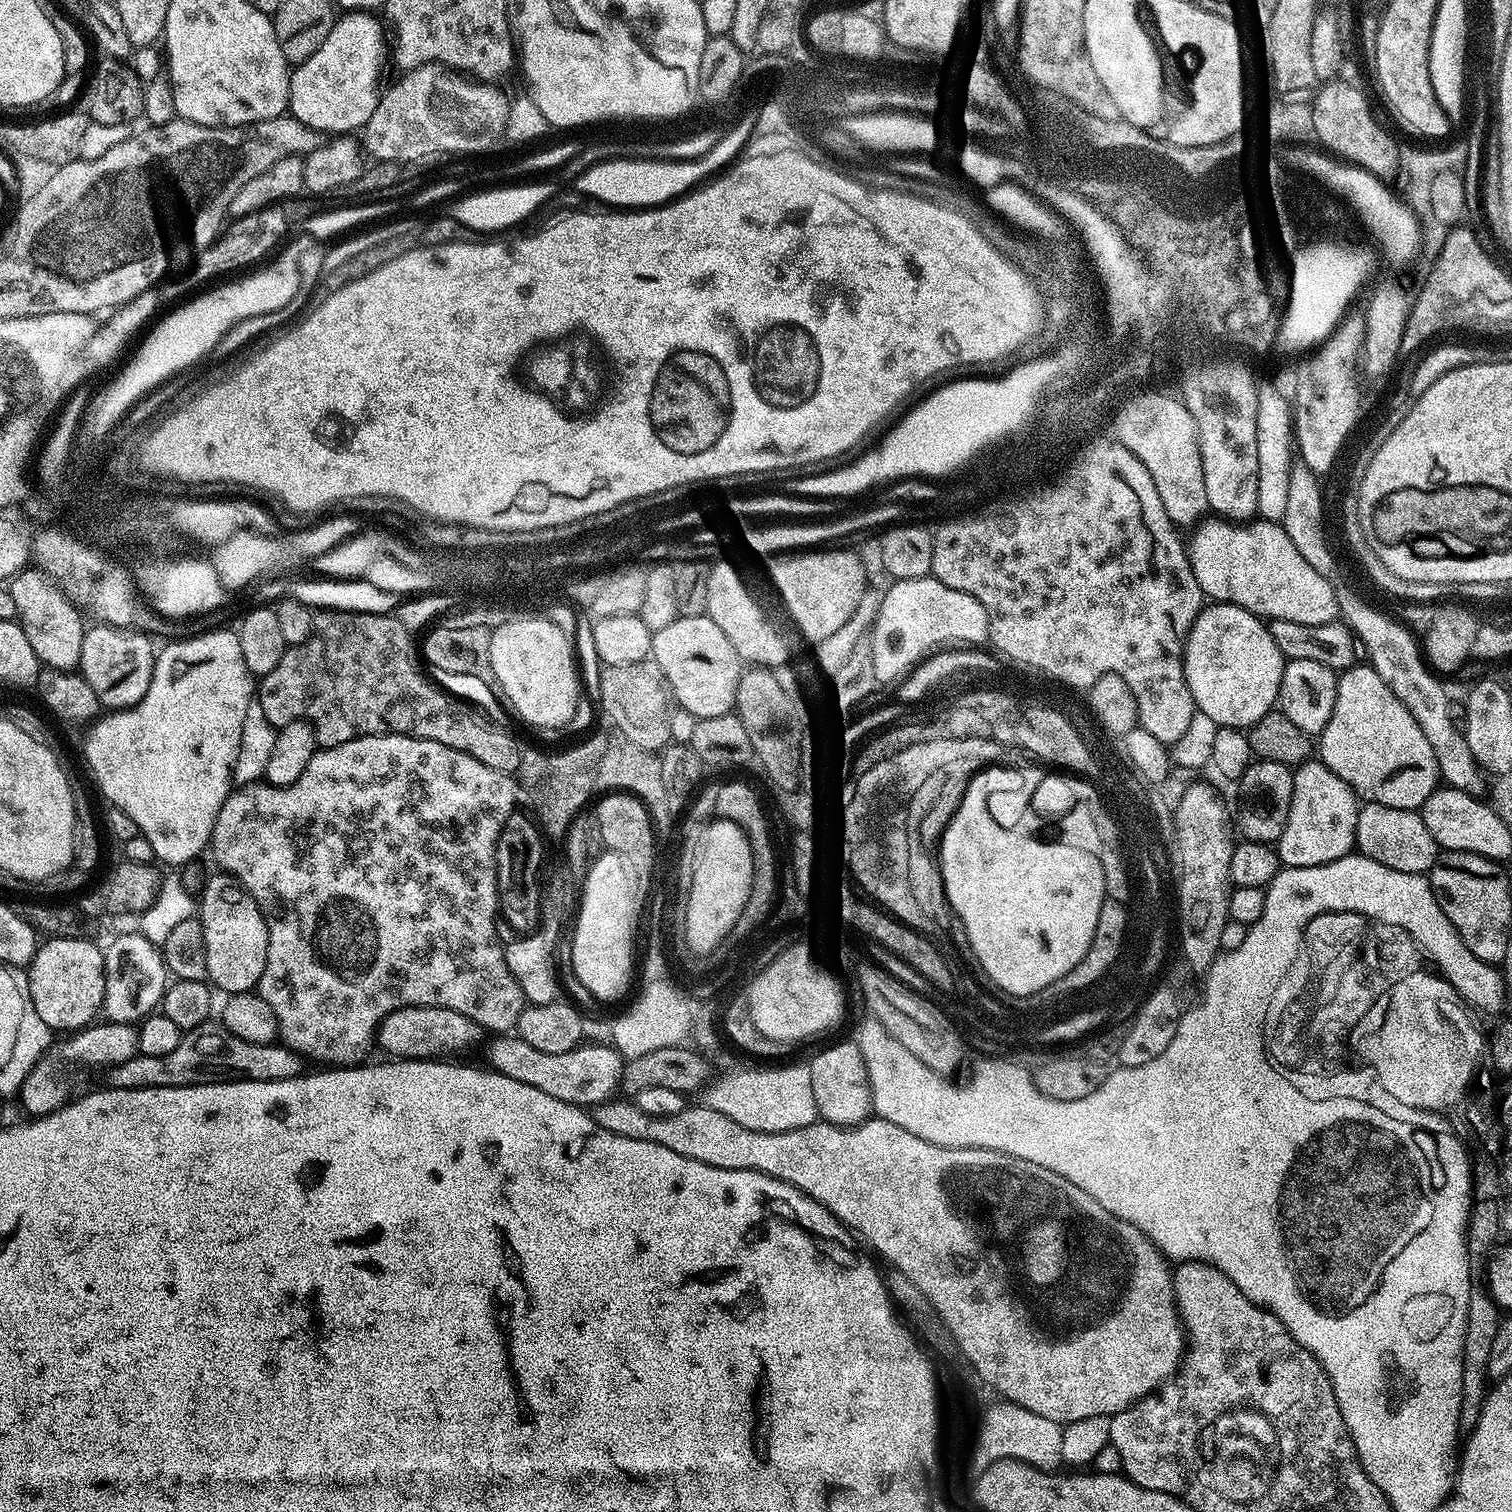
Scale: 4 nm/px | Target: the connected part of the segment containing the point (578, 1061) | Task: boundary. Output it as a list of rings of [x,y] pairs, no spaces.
[[[496,1034],[491,1037],[492,1040],[488,1044],[488,1064],[487,1067],[491,1069],[493,1072],[497,1072],[498,1074],[504,1074],[506,1078],[514,1078],[514,1082],[526,1082],[526,1086],[534,1086],[534,1090],[542,1090],[542,1094],[550,1094],[550,1098],[558,1098],[562,1102],[566,1102],[567,1104],[575,1104],[577,1106],[597,1106],[599,1104],[605,1104],[608,1100],[613,1099],[617,1095],[616,1091],[619,1093],[622,1088],[622,1081],[624,1078],[624,1065],[626,1060],[620,1053],[616,1050],[616,1048],[612,1046],[607,1046],[607,1048],[603,1048],[600,1044],[592,1044],[587,1048],[587,1046],[581,1046],[575,1048],[574,1050],[570,1050],[566,1054],[542,1054],[542,1050],[534,1050],[534,1046],[530,1046],[526,1041],[523,1040],[518,1035],[515,1034]]]

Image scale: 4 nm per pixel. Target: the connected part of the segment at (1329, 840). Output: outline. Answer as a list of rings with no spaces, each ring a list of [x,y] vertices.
[[[1309,758],[1293,771],[1294,798],[1290,818],[1278,841],[1278,855],[1286,868],[1309,868],[1349,855],[1356,848],[1356,827],[1361,805],[1348,783],[1316,758]]]

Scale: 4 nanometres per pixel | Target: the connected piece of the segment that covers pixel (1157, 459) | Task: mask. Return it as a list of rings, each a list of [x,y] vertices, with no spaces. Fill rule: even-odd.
[[[1156,395],[1133,397],[1126,400],[1127,408],[1116,419],[1119,427],[1116,439],[1154,478],[1158,498],[1166,506],[1166,514],[1181,529],[1199,525],[1205,519],[1209,506],[1203,478],[1202,454],[1199,452],[1199,432],[1190,410],[1180,408],[1172,400]],[[1184,527],[1184,528],[1183,528]]]

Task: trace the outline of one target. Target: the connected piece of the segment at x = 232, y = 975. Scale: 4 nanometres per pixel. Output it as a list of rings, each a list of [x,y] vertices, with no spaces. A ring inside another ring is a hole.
[[[215,874],[204,884],[204,893],[198,896],[198,919],[202,934],[206,938],[206,966],[208,980],[224,994],[250,992],[259,985],[262,970],[266,970],[266,950],[268,949],[268,927],[260,907],[245,888],[236,881],[236,877],[227,874]]]

